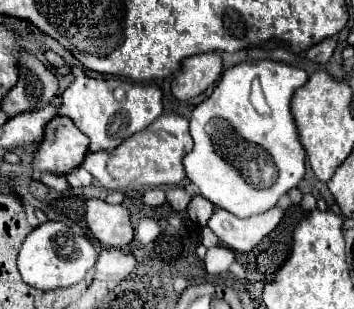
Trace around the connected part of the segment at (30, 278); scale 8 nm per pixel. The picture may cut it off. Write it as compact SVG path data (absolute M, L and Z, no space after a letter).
M48 221L36 227L22 243L18 253L18 271L26 285L40 291L66 289L80 283L86 273L96 265L98 251L90 241L74 241L74 233L66 223Z

